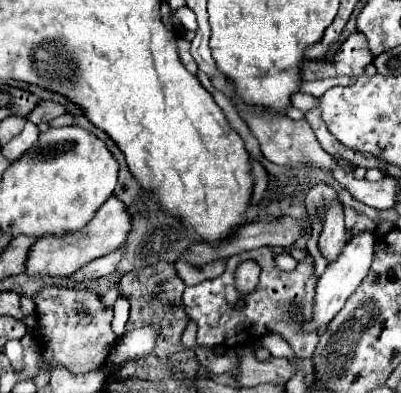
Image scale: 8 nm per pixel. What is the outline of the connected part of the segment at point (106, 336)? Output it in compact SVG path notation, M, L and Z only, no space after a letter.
M47 286L37 294L35 304L37 318L41 322L41 344L49 342L49 350L53 352L57 362L61 362L73 374L85 374L97 370L103 364L117 338L111 330L113 310L105 310L95 292Z

